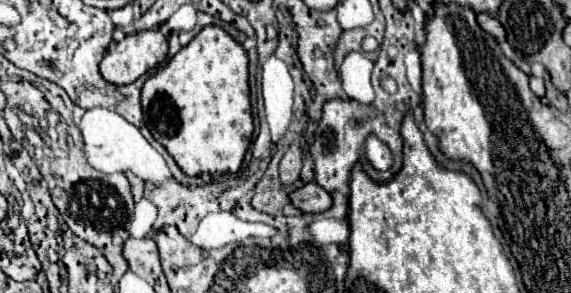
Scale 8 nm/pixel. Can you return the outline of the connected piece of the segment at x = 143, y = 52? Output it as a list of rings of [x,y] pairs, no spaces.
[[[151,29],[127,35],[123,41],[111,45],[99,71],[103,79],[113,85],[129,85],[165,59],[167,39],[157,29]]]

